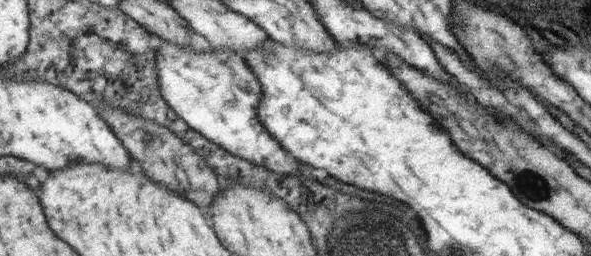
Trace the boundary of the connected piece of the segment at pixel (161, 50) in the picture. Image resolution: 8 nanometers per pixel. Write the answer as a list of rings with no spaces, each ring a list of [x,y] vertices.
[[[163,39],[158,42],[157,75],[163,98],[189,127],[201,132],[201,135],[219,144],[228,153],[271,169],[276,177],[283,177],[283,174],[299,176],[305,172],[305,165],[290,157],[261,124],[259,109],[264,89],[240,54],[231,48],[215,48],[211,53],[197,53],[189,45],[183,46]]]

